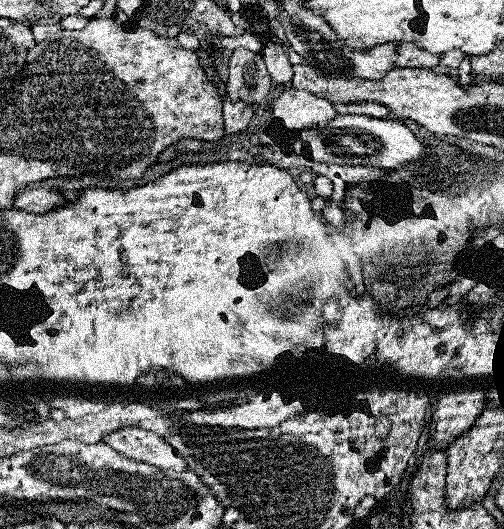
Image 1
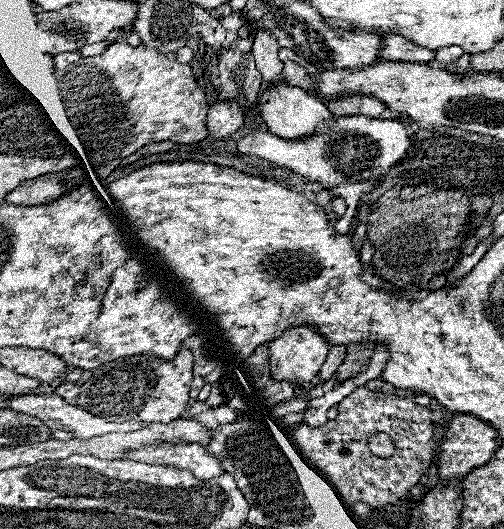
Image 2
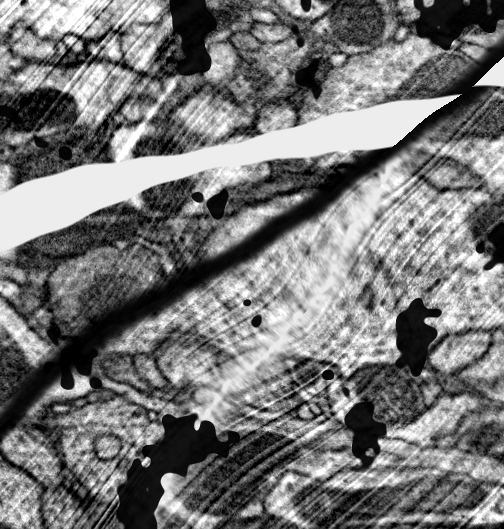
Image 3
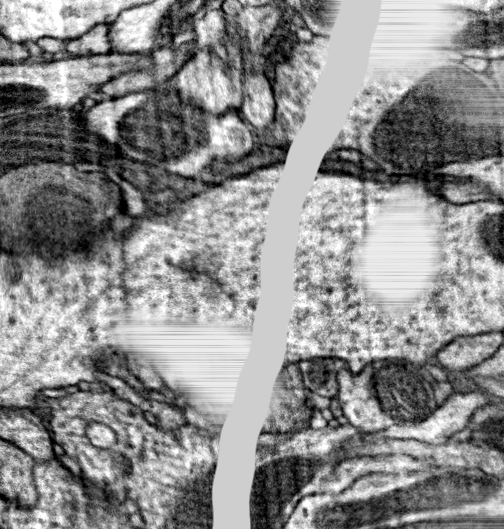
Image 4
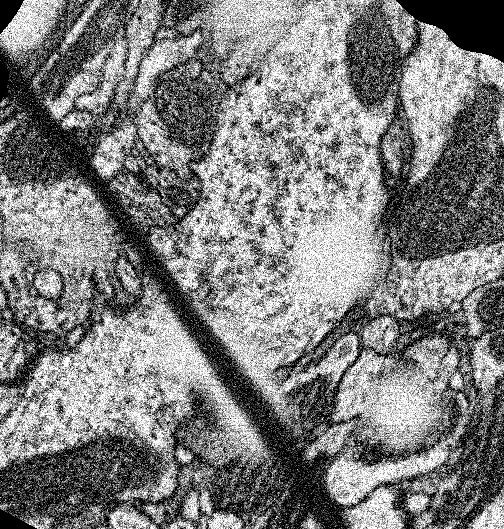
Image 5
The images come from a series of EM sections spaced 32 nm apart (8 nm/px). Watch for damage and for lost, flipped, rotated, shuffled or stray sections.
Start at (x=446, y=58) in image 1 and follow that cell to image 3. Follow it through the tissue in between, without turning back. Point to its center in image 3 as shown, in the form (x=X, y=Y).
(x=73, y=42)

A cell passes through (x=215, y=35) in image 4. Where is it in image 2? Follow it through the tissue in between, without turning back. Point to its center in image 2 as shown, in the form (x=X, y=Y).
(x=265, y=50)

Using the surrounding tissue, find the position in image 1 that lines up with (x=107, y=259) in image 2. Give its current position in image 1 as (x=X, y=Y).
(x=102, y=276)

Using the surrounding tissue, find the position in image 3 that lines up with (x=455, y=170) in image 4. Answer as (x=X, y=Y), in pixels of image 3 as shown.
(x=430, y=149)

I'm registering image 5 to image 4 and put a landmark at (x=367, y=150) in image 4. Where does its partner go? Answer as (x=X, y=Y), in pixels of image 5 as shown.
(x=398, y=255)

